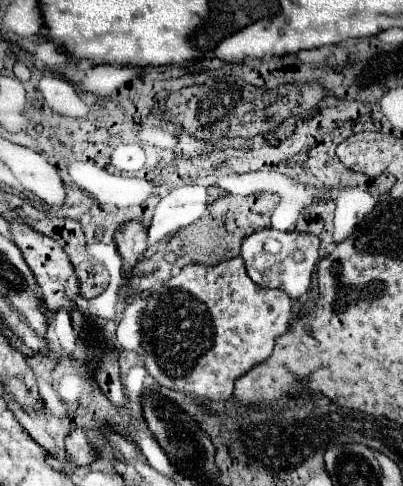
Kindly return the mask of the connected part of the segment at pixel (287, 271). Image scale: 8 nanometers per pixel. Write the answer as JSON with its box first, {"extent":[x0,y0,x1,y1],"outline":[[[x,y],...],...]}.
{"extent":[242,229,320,301],"outline":[[[262,229],[252,233],[242,243],[242,259],[248,277],[266,289],[282,289],[292,301],[300,301],[312,287],[312,273],[318,263],[320,239],[308,233],[284,233],[276,229]]]}

